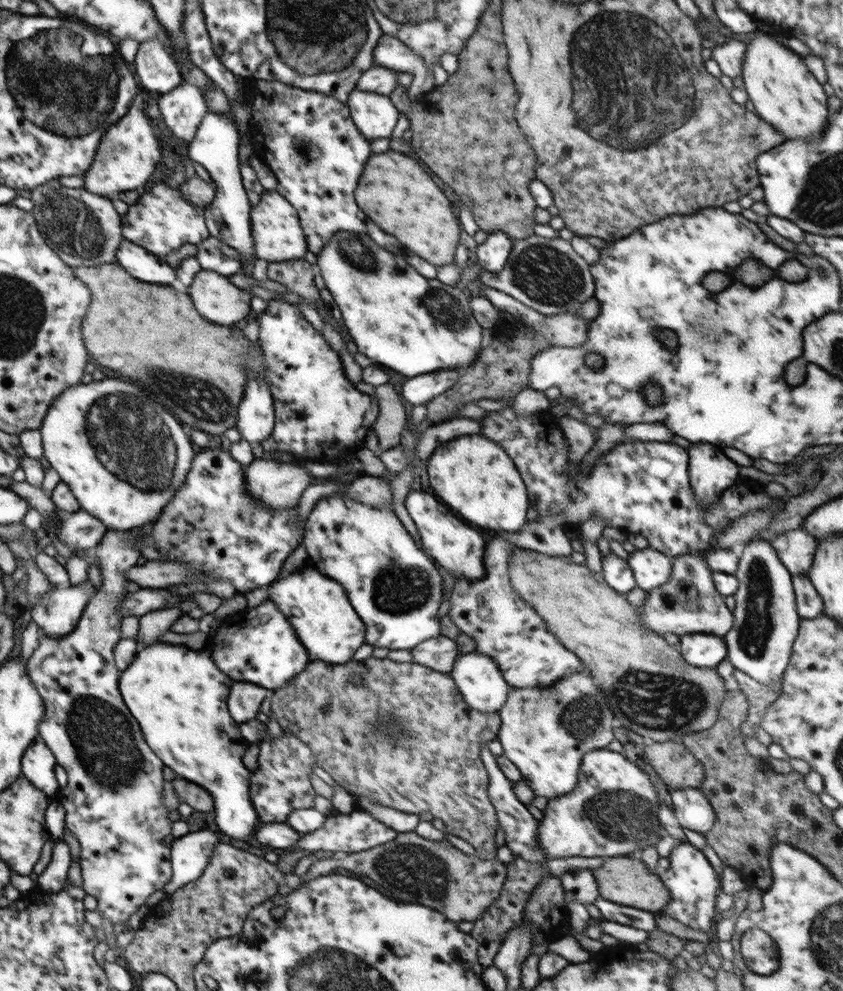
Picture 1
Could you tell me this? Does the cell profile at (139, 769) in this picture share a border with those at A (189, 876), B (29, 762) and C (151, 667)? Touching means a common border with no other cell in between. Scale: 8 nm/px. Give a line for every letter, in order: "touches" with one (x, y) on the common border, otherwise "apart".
A: touches (170, 865)
B: touches (48, 748)
C: touches (138, 722)

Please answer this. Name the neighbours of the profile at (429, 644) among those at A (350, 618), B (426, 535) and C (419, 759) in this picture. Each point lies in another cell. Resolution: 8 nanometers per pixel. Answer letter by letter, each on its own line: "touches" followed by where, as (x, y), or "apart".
A: apart
B: apart
C: touches (430, 667)

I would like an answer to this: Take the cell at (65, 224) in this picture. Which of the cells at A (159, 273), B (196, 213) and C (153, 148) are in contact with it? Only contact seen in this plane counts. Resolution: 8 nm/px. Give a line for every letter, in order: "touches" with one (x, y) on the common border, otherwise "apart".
A: touches (116, 248)
B: touches (121, 228)
C: touches (96, 192)

